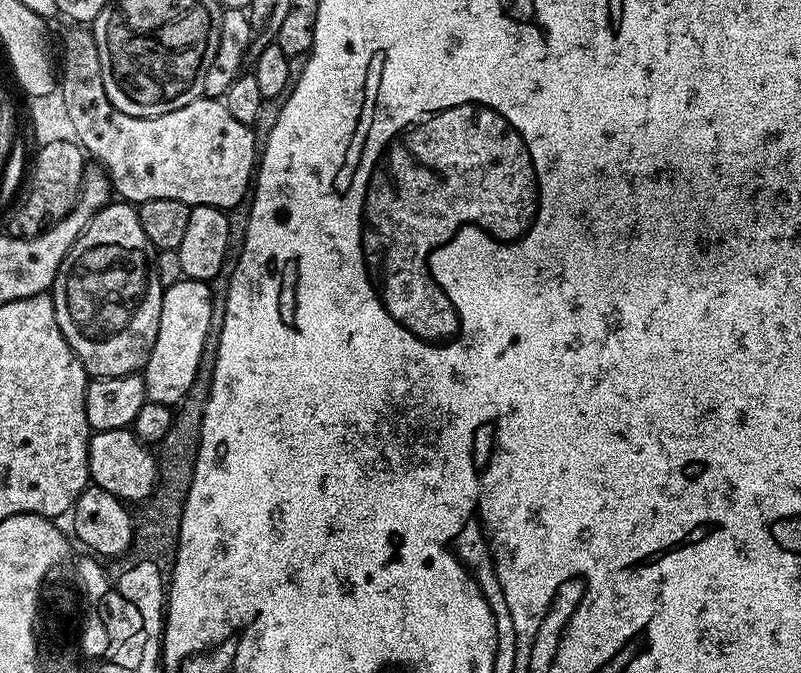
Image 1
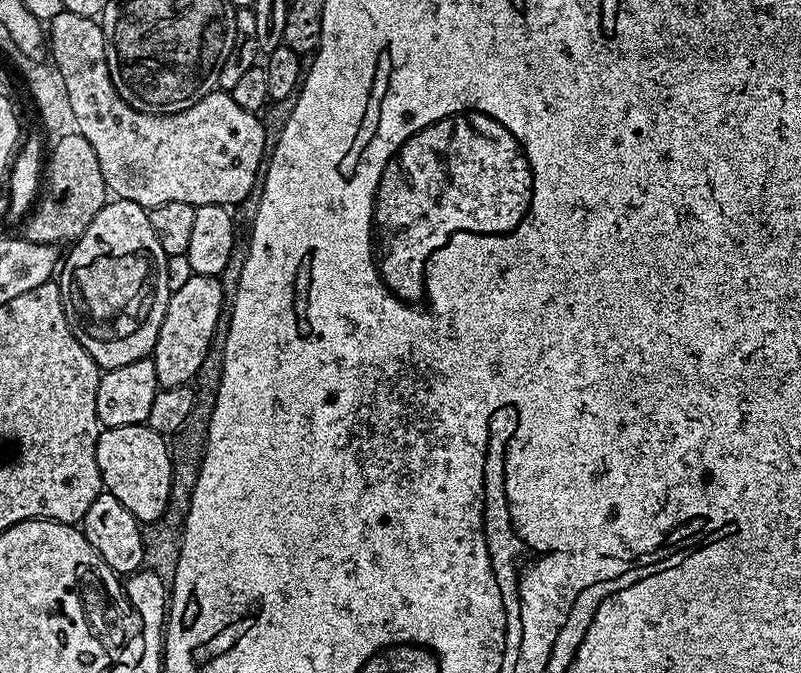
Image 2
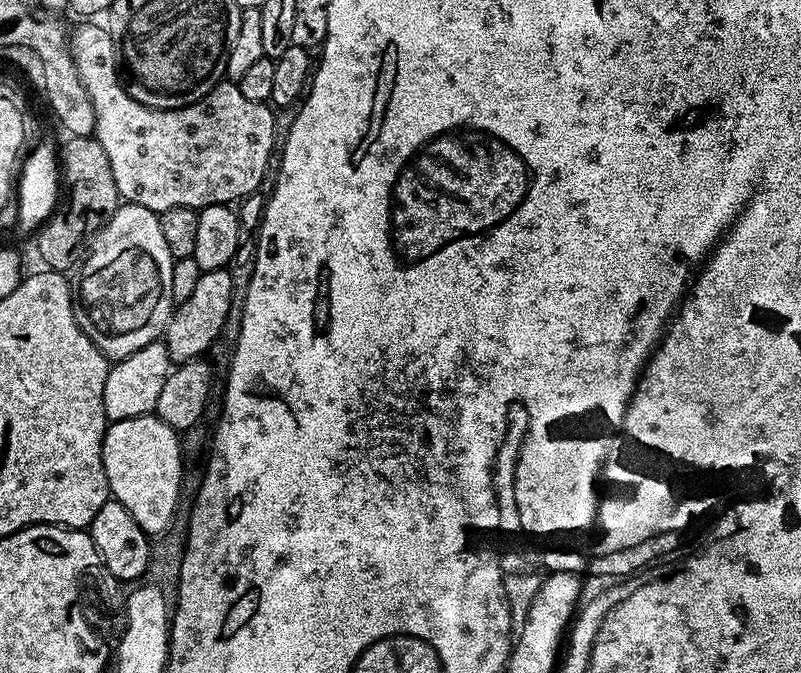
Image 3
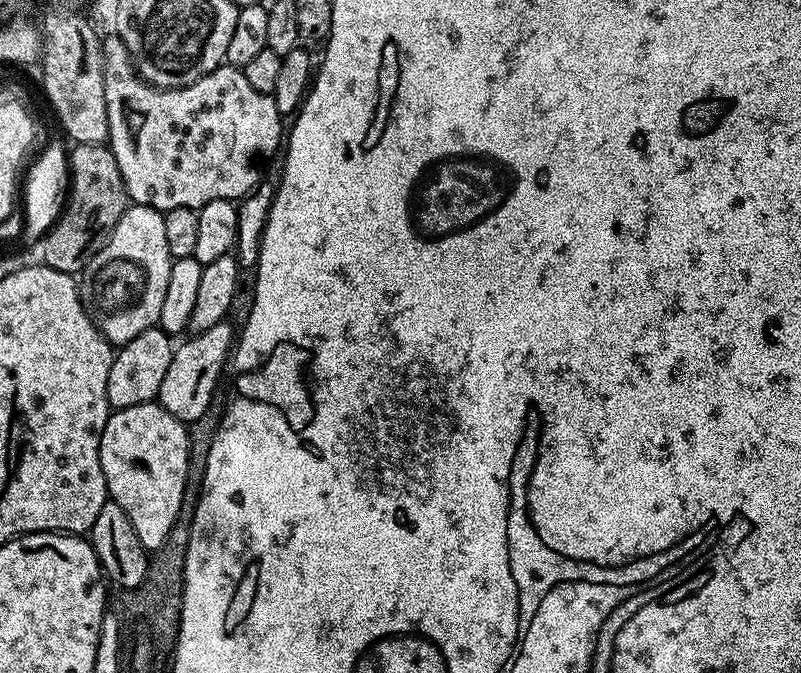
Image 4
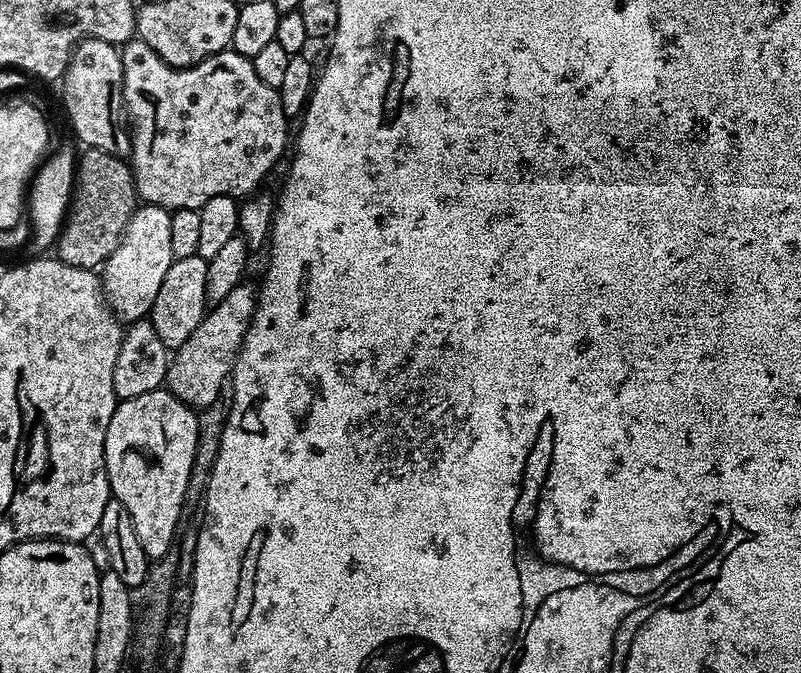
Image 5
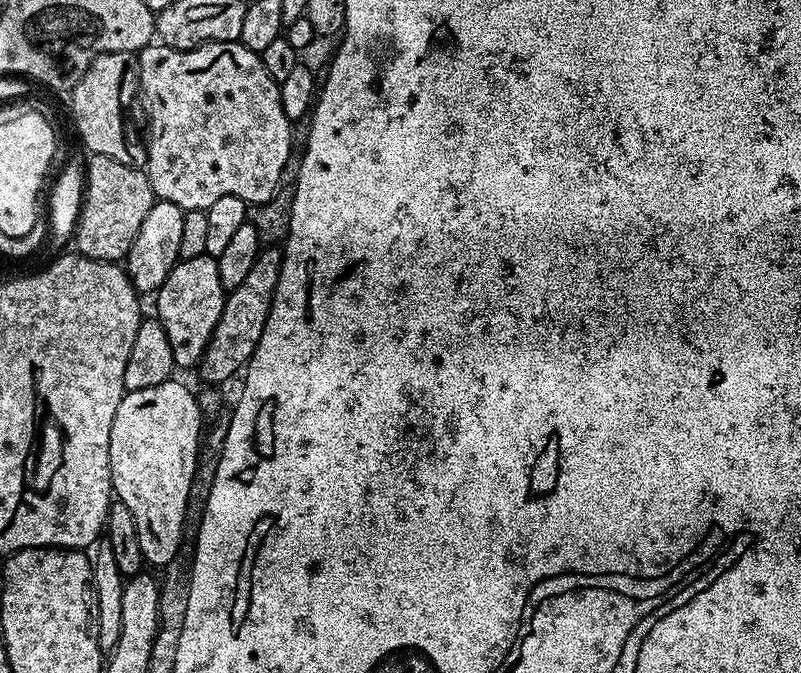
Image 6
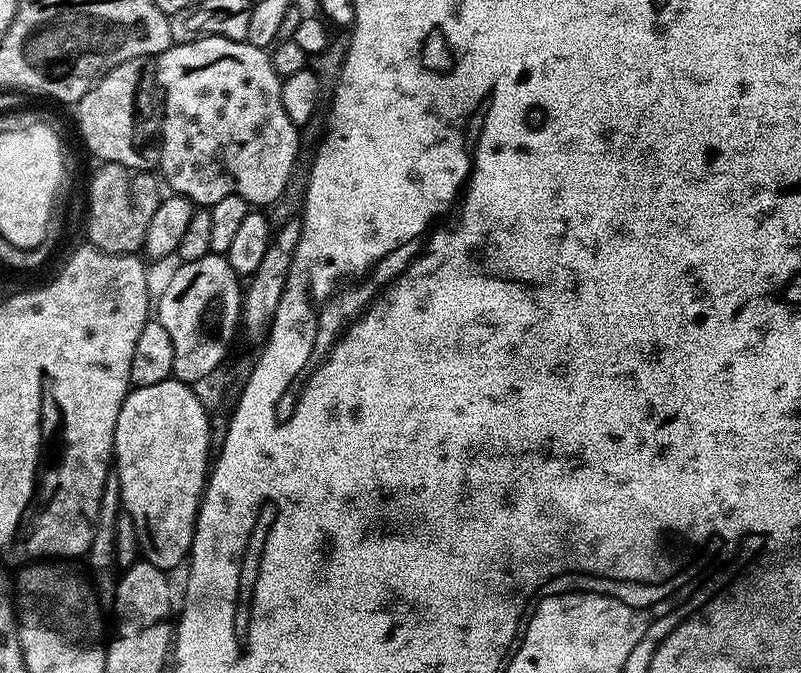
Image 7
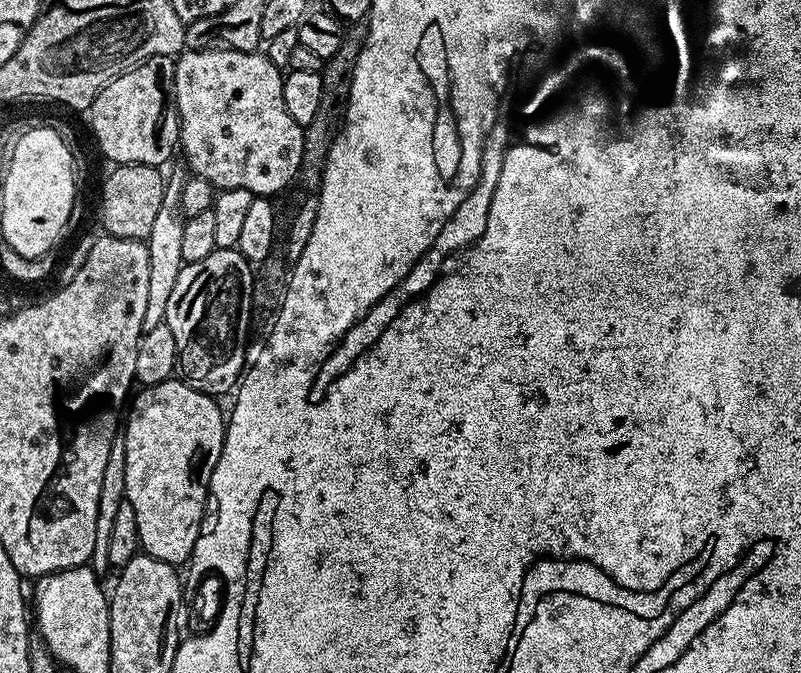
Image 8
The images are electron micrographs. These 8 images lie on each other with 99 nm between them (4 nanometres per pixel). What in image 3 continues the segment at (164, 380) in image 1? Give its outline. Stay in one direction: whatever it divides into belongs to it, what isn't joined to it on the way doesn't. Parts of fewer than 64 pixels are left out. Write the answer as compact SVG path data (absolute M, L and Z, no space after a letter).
M227 267L209 268L201 271L198 286L194 286L190 298L175 305L172 318L166 329L168 353L174 362L183 362L203 357L211 349L212 343L226 322L226 310L230 310L232 293L232 273Z

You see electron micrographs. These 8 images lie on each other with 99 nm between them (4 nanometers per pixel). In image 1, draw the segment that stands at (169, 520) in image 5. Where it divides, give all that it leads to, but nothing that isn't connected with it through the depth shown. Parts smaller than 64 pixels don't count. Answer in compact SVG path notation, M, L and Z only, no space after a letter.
M102 430L92 432L88 437L88 474L97 488L114 494L119 500L143 502L152 495L156 486L156 456L147 443L135 431Z

